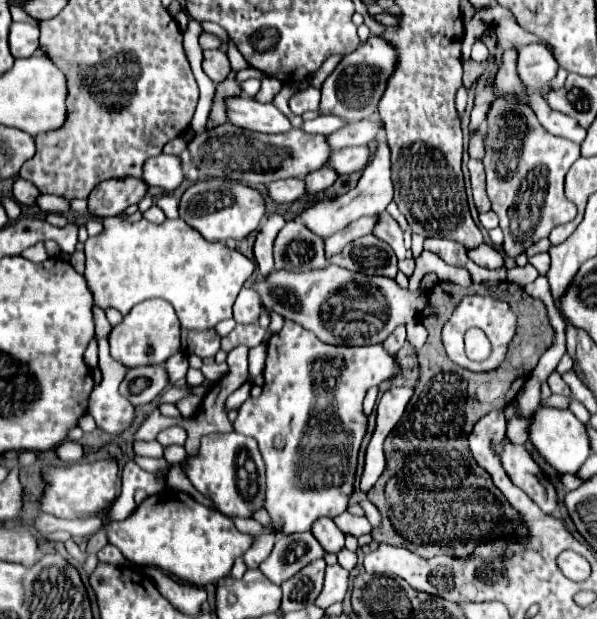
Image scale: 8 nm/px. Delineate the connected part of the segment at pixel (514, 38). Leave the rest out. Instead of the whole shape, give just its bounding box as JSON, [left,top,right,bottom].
[494,20,546,46]

